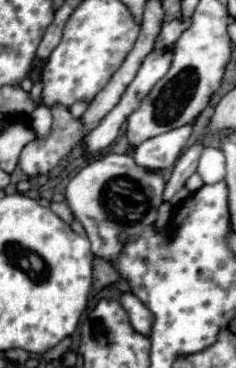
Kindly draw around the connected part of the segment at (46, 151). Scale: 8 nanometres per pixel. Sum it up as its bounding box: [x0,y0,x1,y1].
[19,107,85,177]

